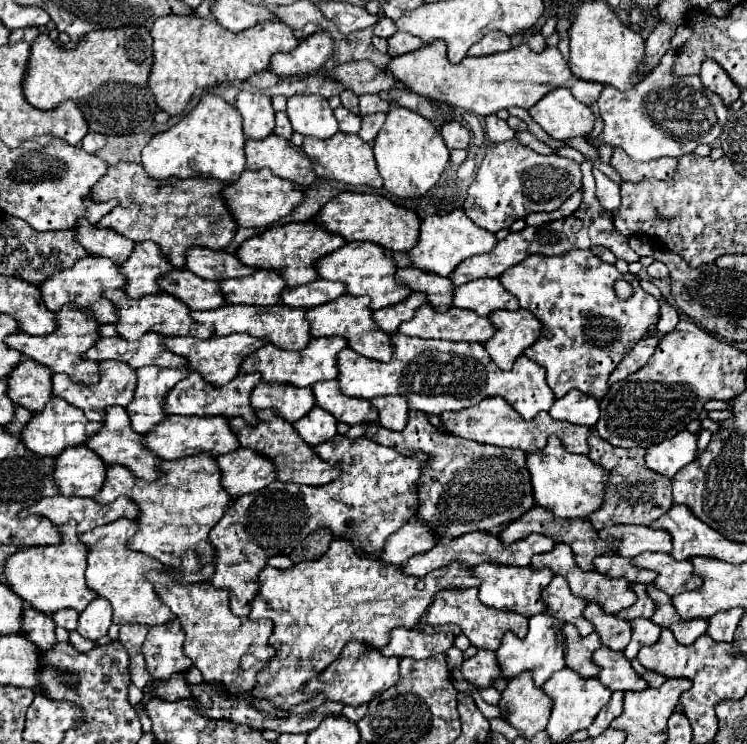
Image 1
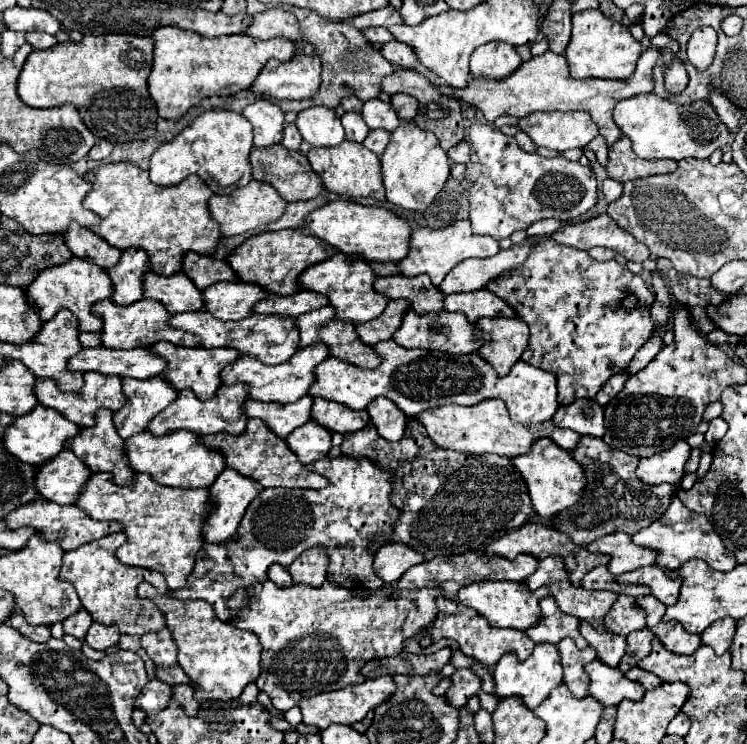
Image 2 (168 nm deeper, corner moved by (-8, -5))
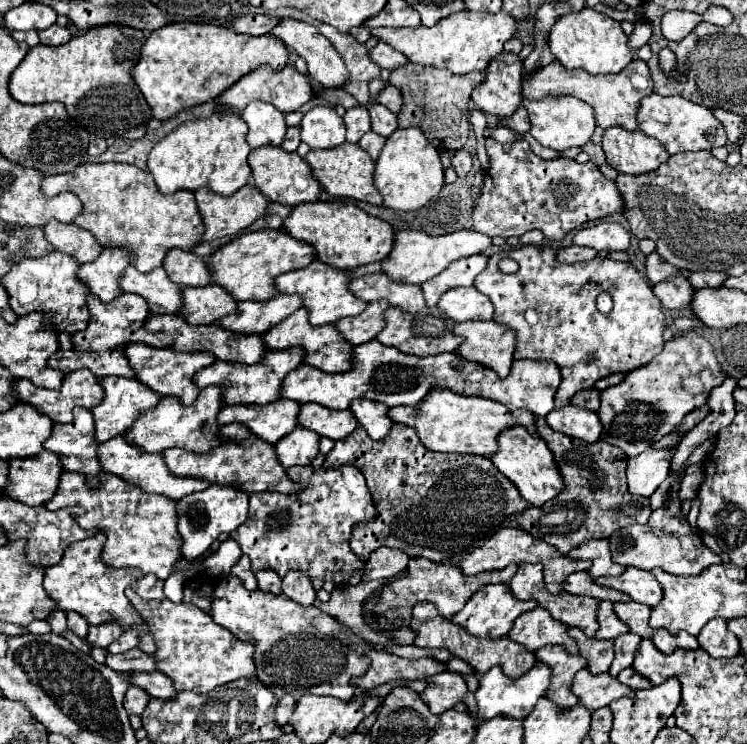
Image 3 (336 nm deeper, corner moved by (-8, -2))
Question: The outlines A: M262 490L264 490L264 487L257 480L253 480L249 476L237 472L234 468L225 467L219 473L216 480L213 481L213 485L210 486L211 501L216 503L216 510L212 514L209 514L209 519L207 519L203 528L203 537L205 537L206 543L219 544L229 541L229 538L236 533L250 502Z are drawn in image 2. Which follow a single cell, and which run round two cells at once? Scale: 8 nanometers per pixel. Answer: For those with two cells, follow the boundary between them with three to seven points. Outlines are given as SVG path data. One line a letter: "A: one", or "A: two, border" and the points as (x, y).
A: one

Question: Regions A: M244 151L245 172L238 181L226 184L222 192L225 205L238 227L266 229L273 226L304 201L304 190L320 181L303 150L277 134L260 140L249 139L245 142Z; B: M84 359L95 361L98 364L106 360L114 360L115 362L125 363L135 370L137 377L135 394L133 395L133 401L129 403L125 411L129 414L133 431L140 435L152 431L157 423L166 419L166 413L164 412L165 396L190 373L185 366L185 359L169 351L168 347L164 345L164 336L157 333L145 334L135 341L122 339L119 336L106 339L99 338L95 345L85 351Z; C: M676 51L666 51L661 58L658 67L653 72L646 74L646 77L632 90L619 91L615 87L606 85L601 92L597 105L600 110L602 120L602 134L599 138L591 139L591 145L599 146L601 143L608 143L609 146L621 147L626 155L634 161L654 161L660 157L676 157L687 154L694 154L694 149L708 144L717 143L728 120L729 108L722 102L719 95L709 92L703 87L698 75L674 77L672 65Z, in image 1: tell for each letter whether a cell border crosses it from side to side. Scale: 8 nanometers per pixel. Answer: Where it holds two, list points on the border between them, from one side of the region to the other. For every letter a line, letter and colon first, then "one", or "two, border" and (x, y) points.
A: two, border (246, 170), (265, 167), (273, 174), (304, 189)
B: two, border (184, 366), (159, 367), (145, 365), (135, 370)
C: one

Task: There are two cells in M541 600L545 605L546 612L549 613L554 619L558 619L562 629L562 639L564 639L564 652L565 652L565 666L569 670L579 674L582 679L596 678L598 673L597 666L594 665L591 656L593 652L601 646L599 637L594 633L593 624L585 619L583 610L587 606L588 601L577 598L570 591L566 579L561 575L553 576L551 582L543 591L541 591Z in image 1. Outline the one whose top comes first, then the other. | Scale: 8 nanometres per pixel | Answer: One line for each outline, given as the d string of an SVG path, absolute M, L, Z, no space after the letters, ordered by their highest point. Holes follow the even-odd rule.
M561 575L553 576L549 585L541 591L541 600L549 615L558 619L560 624L571 623L580 637L586 637L594 632L593 624L583 615L588 601L574 596L566 579Z
M561 624L562 639L564 639L565 666L579 674L582 679L596 678L597 666L591 656L601 646L596 633L580 637L577 629L571 624Z

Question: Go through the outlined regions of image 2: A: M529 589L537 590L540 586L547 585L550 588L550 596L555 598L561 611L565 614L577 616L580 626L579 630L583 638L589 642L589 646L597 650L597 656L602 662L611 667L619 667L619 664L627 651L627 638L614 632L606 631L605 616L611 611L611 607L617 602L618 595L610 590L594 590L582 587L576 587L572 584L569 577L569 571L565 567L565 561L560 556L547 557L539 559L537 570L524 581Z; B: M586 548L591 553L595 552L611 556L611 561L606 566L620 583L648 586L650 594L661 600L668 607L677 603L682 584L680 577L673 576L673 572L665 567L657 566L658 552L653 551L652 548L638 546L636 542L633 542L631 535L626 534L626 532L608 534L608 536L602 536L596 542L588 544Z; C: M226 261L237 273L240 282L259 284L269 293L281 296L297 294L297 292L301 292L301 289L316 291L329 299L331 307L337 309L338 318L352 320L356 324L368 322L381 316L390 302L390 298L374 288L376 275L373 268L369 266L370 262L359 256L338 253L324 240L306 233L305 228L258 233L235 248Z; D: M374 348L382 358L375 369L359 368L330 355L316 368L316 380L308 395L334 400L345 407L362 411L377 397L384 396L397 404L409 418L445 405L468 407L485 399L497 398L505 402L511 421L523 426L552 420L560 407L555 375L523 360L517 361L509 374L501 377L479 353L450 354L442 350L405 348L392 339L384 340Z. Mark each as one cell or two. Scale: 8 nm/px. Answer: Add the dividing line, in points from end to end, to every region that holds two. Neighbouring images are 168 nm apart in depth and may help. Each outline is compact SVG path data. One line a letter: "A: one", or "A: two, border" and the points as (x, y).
A: two, border (581, 622), (583, 620), (588, 621), (595, 628), (606, 631)
B: two, border (655, 564), (636, 567), (624, 571), (616, 577)
C: two, border (337, 252), (326, 259), (312, 264), (299, 277), (302, 288)
D: one

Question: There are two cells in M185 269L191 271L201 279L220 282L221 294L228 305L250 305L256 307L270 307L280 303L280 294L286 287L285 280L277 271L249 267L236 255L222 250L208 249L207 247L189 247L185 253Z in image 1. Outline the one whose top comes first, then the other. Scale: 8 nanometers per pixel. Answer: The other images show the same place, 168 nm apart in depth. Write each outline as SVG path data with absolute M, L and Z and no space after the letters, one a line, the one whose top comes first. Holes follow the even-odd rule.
M199 246L189 247L184 268L201 279L217 282L245 277L256 271L241 263L234 254Z
M258 269L252 275L245 277L224 279L220 281L221 294L228 305L250 305L256 307L270 307L280 303L280 294L286 287L285 280L277 271Z

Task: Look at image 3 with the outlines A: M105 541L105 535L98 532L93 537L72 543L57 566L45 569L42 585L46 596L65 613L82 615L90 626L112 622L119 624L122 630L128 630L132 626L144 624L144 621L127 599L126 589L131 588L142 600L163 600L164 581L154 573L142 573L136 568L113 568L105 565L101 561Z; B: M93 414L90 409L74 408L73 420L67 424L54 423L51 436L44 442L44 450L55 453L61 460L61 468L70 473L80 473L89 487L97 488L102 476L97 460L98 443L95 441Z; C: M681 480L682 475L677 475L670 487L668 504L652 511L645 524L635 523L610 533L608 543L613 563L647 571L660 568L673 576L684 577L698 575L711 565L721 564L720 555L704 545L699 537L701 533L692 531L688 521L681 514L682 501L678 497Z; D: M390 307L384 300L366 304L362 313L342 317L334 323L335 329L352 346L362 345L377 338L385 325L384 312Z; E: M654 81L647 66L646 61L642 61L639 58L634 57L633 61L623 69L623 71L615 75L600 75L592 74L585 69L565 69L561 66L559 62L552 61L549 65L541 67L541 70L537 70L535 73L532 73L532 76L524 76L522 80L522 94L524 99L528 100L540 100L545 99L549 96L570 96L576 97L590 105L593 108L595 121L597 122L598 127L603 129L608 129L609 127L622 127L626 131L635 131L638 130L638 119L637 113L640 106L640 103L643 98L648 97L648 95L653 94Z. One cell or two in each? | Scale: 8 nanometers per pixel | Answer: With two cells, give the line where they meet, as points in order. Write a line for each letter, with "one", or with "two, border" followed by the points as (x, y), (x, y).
A: one
B: one
C: one
D: one
E: one

